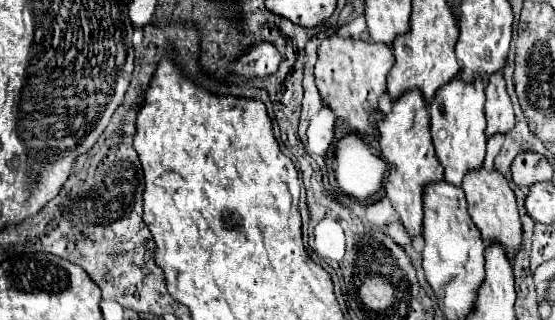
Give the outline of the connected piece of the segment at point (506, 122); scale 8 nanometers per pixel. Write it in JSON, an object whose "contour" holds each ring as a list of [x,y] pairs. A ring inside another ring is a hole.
{"contour":[[[497,72],[497,76],[491,76],[485,88],[487,102],[485,102],[485,118],[487,118],[487,128],[485,136],[491,138],[495,134],[507,134],[515,128],[515,114],[511,106],[511,98],[505,90],[505,80],[503,74]]]}

